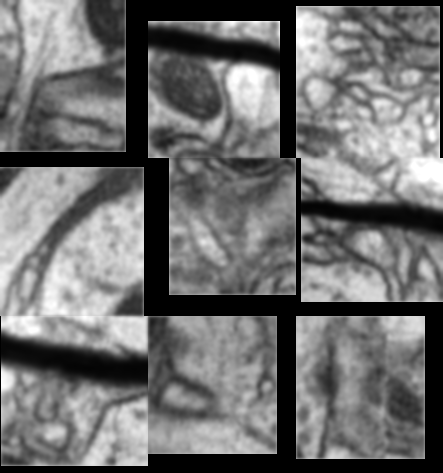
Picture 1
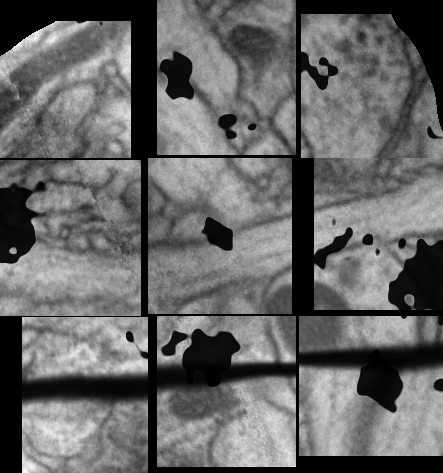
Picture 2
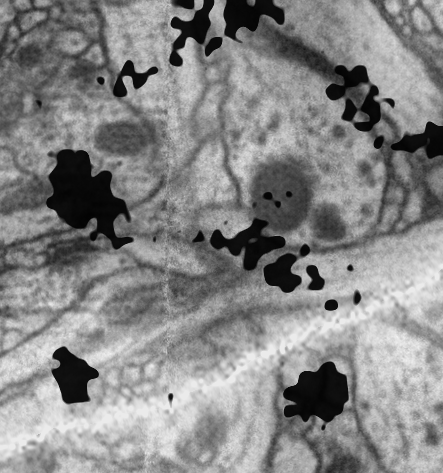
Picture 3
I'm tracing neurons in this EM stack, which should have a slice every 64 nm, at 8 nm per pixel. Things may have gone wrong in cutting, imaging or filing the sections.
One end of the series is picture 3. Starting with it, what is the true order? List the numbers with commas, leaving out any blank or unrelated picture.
3, 2, 1

